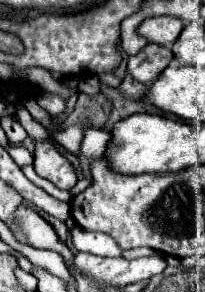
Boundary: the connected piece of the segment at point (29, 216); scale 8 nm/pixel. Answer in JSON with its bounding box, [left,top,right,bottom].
[18,206,72,262]

